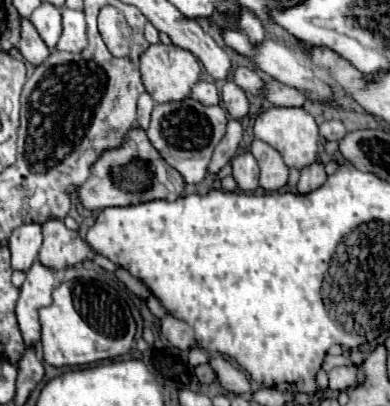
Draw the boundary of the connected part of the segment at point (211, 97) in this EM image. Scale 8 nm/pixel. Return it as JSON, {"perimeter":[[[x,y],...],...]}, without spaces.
{"perimeter":[[[198,80],[194,86],[192,86],[192,94],[190,94],[194,100],[210,106],[210,104],[218,104],[220,102],[220,96],[218,96],[218,88],[212,84],[212,82],[204,82],[204,80]]]}

